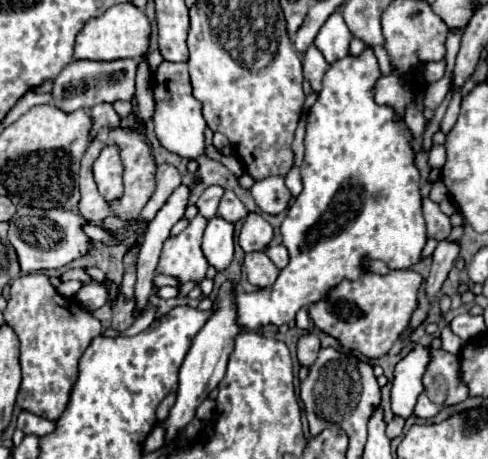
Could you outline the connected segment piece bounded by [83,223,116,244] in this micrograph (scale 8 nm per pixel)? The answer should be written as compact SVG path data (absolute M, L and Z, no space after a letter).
M88 223L84 226L84 231L90 237L95 239L98 242L104 242L104 244L116 244L116 240L114 238L110 238L110 236L106 236L102 229L98 226L95 226L92 223Z

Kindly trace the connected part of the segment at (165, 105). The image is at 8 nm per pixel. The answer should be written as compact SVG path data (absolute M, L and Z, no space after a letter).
M162 62L154 72L154 114L152 114L156 136L164 148L170 152L194 160L204 154L204 130L206 120L202 116L202 104L192 96L190 78L188 78L188 64L180 62Z

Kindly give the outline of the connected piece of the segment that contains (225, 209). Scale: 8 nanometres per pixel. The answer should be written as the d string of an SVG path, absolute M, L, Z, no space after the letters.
M226 190L222 200L220 200L220 206L218 206L218 212L216 216L228 220L228 222L238 222L240 218L244 218L248 214L248 210L244 208L244 204L240 202L240 198L232 192L232 190Z

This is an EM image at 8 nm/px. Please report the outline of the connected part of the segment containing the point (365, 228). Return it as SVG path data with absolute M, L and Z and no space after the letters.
M366 46L362 50L360 56L352 56L348 54L344 60L338 60L336 64L332 64L328 68L328 72L324 74L324 86L314 102L314 106L310 108L310 114L308 114L308 120L306 120L306 138L304 138L304 146L306 146L306 154L304 154L304 164L302 164L302 184L304 184L304 190L300 192L300 196L294 200L294 204L288 208L288 214L282 222L282 238L284 238L284 246L288 248L290 252L290 264L280 270L280 276L278 280L268 286L268 288L262 288L262 290L256 290L252 294L244 294L244 292L238 292L236 294L236 304L238 304L238 324L246 330L260 330L262 326L268 326L268 324L274 324L274 326L282 326L282 324L288 324L294 320L296 312L302 308L302 306L310 306L314 304L316 300L322 300L326 298L326 294L336 286L340 284L342 280L358 280L364 272L366 272L366 266L364 266L364 256L368 260L384 260L392 270L404 270L404 268L410 268L414 266L418 260L420 260L420 252L426 244L426 224L424 224L424 218L422 218L422 198L420 198L420 172L416 168L416 152L412 150L412 132L410 128L404 124L402 118L396 118L396 110L394 108L388 108L388 106L382 106L382 104L376 104L374 96L372 96L372 88L376 86L376 80L380 78L380 68L378 68L378 60L374 56L374 50L370 46Z

